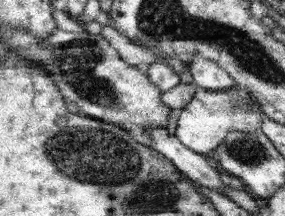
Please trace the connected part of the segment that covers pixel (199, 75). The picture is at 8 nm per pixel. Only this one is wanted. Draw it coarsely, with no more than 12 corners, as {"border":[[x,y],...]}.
{"border":[[194,55],[193,84],[209,91],[239,87],[218,64]]}

